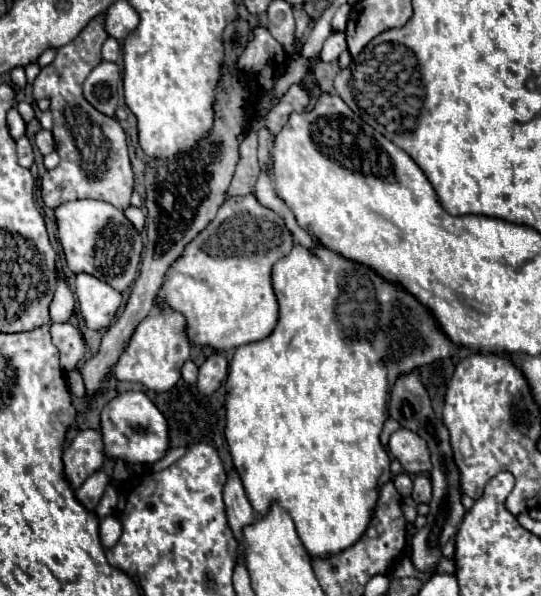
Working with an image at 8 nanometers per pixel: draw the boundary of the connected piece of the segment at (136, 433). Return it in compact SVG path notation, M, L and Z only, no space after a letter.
M123 392L103 408L101 436L109 458L123 460L125 464L155 464L169 448L167 422L143 392Z

